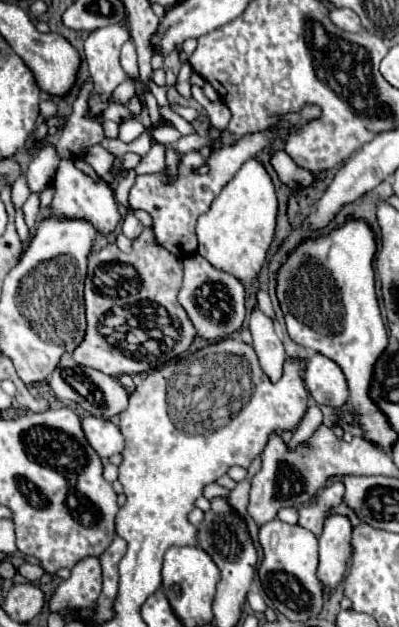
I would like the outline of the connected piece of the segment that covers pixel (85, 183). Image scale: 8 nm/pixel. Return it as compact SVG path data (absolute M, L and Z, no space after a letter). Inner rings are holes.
M68 159L60 161L60 167L54 177L54 185L56 185L56 195L50 209L52 215L58 215L62 219L90 219L98 229L98 233L104 233L104 235L110 235L116 223L122 219L112 195L110 181L100 179L98 183L94 183L88 175L82 175L82 171L78 171L72 161Z

